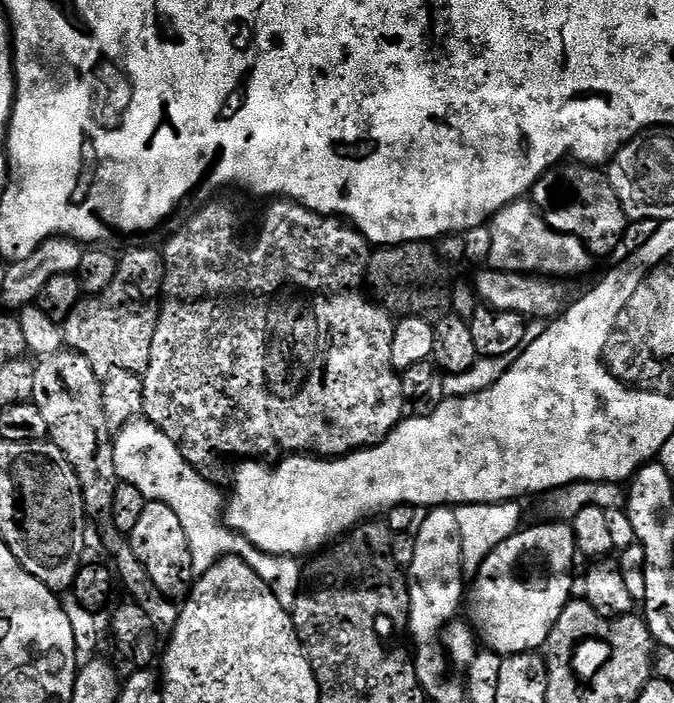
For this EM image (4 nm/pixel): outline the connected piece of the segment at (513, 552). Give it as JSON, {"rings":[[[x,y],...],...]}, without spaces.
{"rings":[[[560,523],[564,524],[525,527],[482,562],[474,577],[476,592],[469,591],[466,596],[466,620],[487,651],[503,658],[536,652],[547,645],[554,622],[558,622],[573,595],[572,563],[578,560],[571,523]]]}

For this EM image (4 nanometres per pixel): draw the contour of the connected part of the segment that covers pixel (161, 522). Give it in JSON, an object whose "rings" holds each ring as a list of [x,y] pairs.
{"rings":[[[157,500],[148,501],[146,510],[142,510],[139,521],[130,533],[130,543],[138,562],[146,566],[146,574],[150,574],[154,586],[158,586],[164,596],[174,601],[187,597],[194,583],[192,543],[188,540],[186,530],[182,530],[182,522],[178,522],[178,514],[174,514],[170,506]]]}

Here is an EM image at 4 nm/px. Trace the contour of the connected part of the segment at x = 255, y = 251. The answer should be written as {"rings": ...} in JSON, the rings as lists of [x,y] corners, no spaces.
{"rings":[[[280,198],[275,202],[269,203],[272,205],[269,206],[268,213],[264,216],[264,229],[261,230],[260,237],[256,240],[256,245],[252,249],[248,249],[246,245],[239,244],[236,241],[235,210],[228,204],[216,203],[209,202],[203,205],[195,216],[189,216],[171,236],[167,237],[166,243],[163,245],[163,247],[165,246],[165,248],[162,248],[162,255],[164,257],[164,291],[162,293],[158,326],[154,330],[154,342],[150,346],[150,366],[142,374],[144,377],[143,419],[149,420],[155,428],[162,430],[162,434],[166,434],[166,438],[170,438],[170,442],[174,442],[174,446],[178,446],[180,453],[189,457],[193,465],[196,466],[200,466],[200,463],[207,456],[212,456],[215,452],[221,452],[224,456],[240,456],[239,458],[268,458],[268,455],[275,450],[276,444],[280,448],[288,448],[284,450],[292,454],[299,453],[301,450],[311,450],[321,457],[335,458],[346,456],[348,453],[355,452],[361,448],[372,448],[374,445],[382,443],[395,430],[396,425],[400,423],[402,417],[405,415],[404,407],[406,407],[406,401],[402,394],[402,386],[400,385],[400,373],[396,371],[396,367],[392,364],[392,355],[390,354],[390,346],[394,346],[394,330],[396,329],[394,317],[392,313],[380,307],[375,300],[371,299],[369,293],[366,291],[366,273],[370,255],[368,241],[365,240],[361,232],[357,232],[351,224],[345,222],[343,219],[335,216],[323,216],[302,207],[301,204],[293,203],[287,198]]]}

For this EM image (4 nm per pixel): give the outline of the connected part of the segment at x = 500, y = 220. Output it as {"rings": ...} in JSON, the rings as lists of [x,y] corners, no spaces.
{"rings":[[[527,199],[516,200],[496,213],[490,221],[492,241],[487,263],[498,270],[527,272],[545,278],[580,276],[594,263],[594,257],[582,241],[557,232],[540,217],[535,204]]]}

